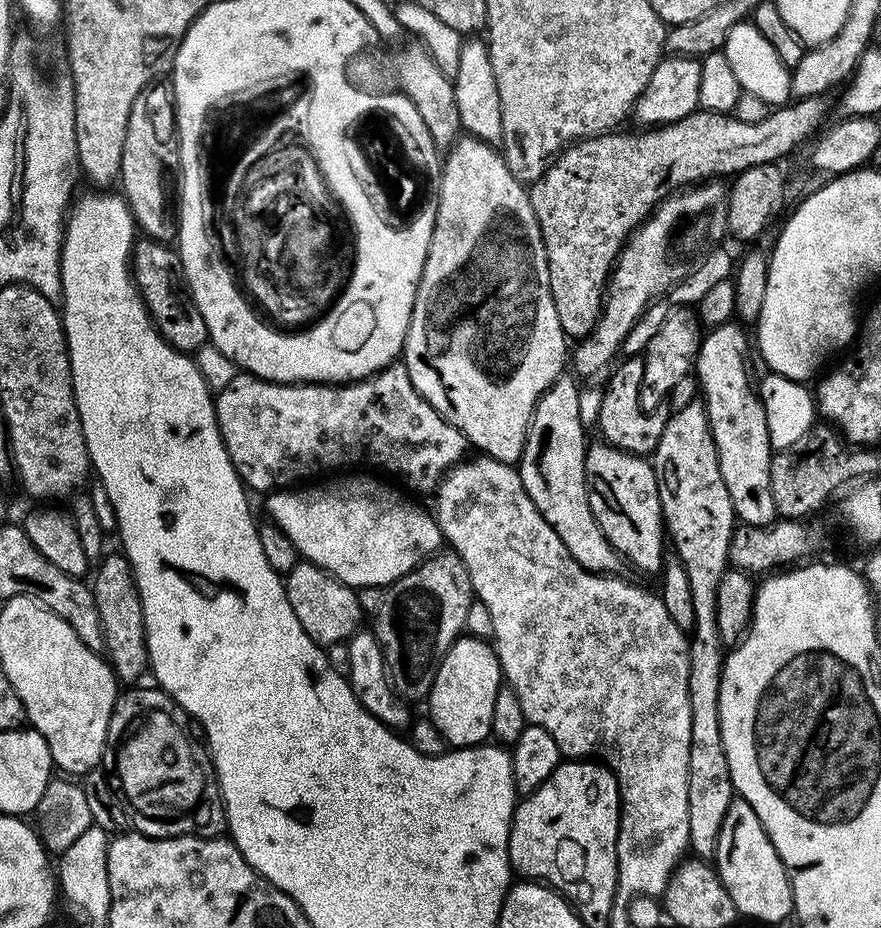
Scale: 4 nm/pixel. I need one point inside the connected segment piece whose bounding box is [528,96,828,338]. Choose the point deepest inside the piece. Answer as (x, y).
(597, 192)

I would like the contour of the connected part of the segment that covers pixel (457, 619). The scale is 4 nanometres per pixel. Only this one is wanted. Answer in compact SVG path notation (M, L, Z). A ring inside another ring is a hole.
M440 550L422 561L412 572L407 572L393 584L387 585L385 592L388 593L376 612L374 631L384 655L384 665L388 668L388 678L392 681L397 696L409 702L423 701L432 688L442 658L450 650L452 643L465 631L466 614L474 603L468 571L458 553Z

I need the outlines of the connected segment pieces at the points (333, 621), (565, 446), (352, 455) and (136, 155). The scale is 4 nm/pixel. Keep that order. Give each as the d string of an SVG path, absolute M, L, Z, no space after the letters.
M301 562L290 570L284 580L286 598L294 618L302 622L302 630L310 634L312 641L321 646L345 643L358 630L360 620L360 600L349 585L337 580L335 576L323 572L317 564Z
M565 374L555 380L536 403L532 425L518 471L530 502L538 506L542 518L550 522L554 534L562 538L562 546L570 550L574 562L588 572L616 574L621 570L622 557L602 534L588 501L588 483L584 477L584 420L580 417L580 388Z
M400 362L389 364L388 367L366 380L346 384L313 384L311 382L277 384L271 380L262 380L259 376L254 376L250 372L241 371L228 386L215 393L214 403L216 406L216 421L220 427L222 442L230 454L230 462L236 468L236 473L240 476L240 479L253 493L256 491L271 494L277 490L287 489L289 486L299 485L301 482L311 481L313 478L323 477L320 476L323 472L332 472L335 468L344 468L340 470L351 469L348 468L351 464L377 464L382 471L389 472L390 475L397 476L400 480L405 480L414 491L432 494L435 493L440 481L443 480L444 473L461 463L466 456L464 451L469 451L470 448L468 439L453 424L446 423L438 414L438 410L434 410L434 406L430 406L430 402L426 402L426 398L422 398L422 394L418 394L418 390L410 382L410 374L404 369L403 363Z
M156 82L138 94L134 98L134 106L130 106L130 118L126 126L126 142L122 142L122 166L118 177L119 187L122 189L124 201L128 203L128 209L132 211L132 219L135 220L137 229L147 239L161 242L173 239L174 228L168 225L168 192L164 189L164 160L160 155L168 144L168 139L173 139L174 125L176 122L176 105L172 99L172 93L163 83Z

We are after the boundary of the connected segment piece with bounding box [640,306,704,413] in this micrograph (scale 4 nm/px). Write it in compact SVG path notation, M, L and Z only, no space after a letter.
M678 306L669 311L666 322L659 327L658 333L654 334L642 356L644 364L640 400L646 413L654 413L657 407L667 401L675 384L691 373L703 337L699 315L693 309Z

